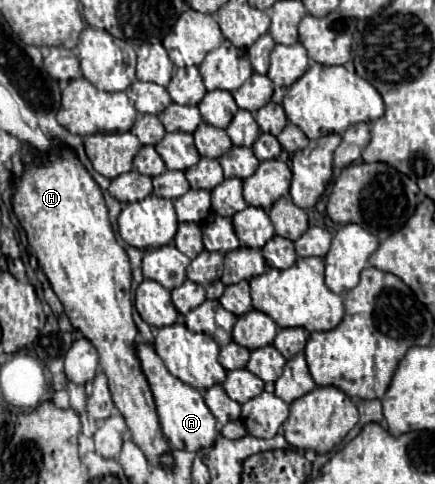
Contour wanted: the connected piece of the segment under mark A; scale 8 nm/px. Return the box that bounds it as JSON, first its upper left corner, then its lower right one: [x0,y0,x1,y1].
[138,344,218,452]

